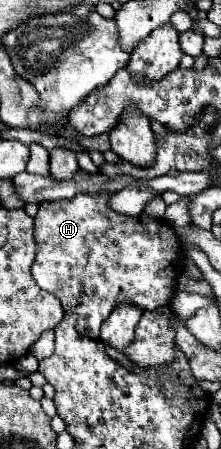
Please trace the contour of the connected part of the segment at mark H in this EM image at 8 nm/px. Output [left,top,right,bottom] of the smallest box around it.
[31,194,181,340]

